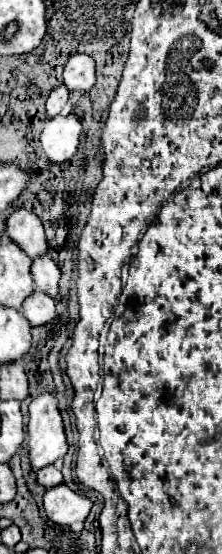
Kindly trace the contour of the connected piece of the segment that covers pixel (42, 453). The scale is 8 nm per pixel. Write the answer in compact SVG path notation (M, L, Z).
M42 394L28 406L28 448L28 460L34 470L54 464L68 452L54 394Z

